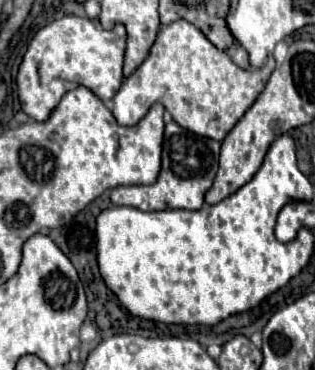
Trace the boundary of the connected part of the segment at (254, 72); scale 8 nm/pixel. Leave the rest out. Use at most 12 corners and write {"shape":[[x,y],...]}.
{"shape":[[197,27],[159,29],[113,97],[119,125],[161,103],[223,141],[271,65],[237,67]]}

